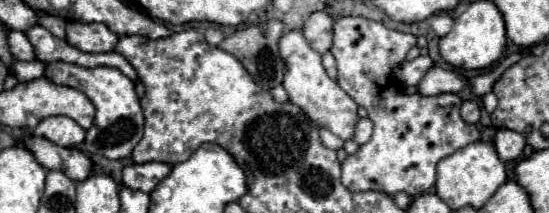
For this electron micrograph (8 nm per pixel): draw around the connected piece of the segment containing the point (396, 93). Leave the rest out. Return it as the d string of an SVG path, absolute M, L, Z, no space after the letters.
M342 16L334 22L330 52L336 58L338 84L358 106L368 110L368 118L374 124L370 142L362 144L342 162L342 184L352 192L384 190L390 196L396 192L410 196L430 192L436 184L438 162L480 138L480 130L460 116L460 96L410 96L392 78L392 70L404 62L406 52L414 44L414 34L390 30L362 16Z

